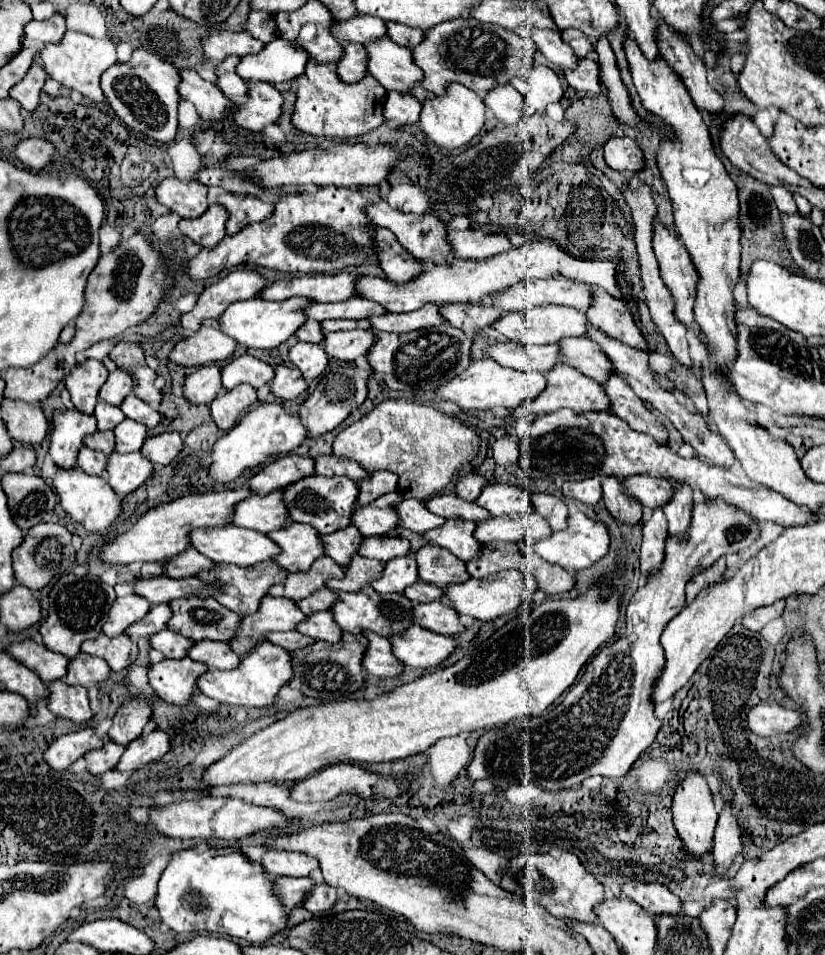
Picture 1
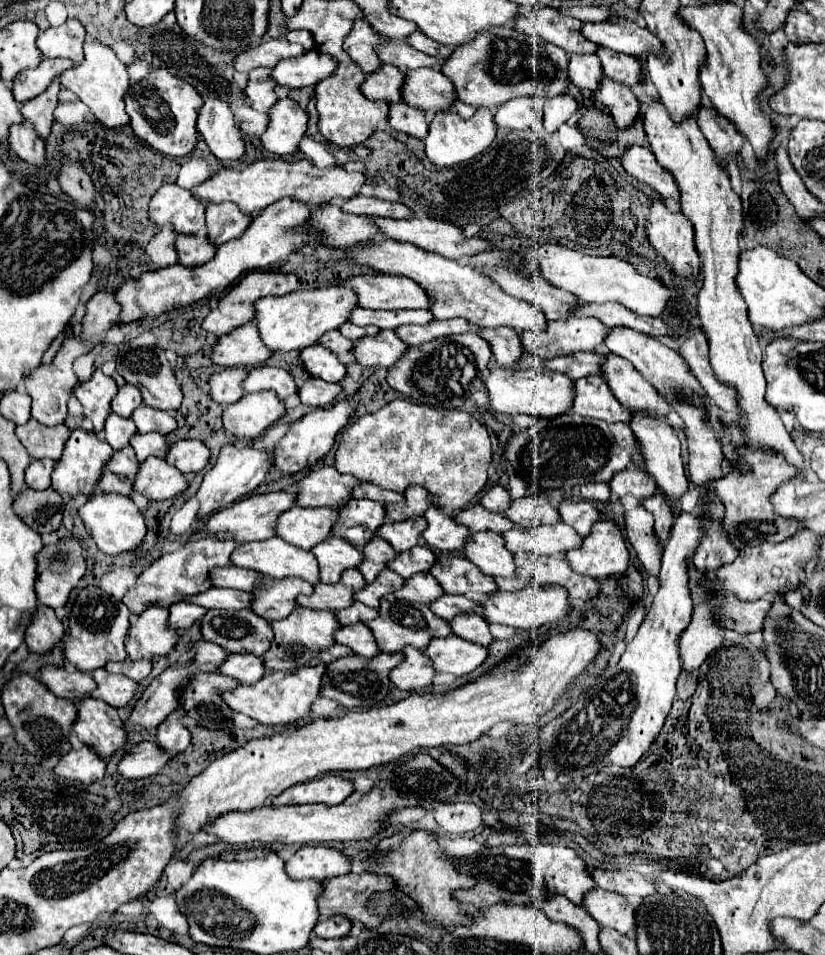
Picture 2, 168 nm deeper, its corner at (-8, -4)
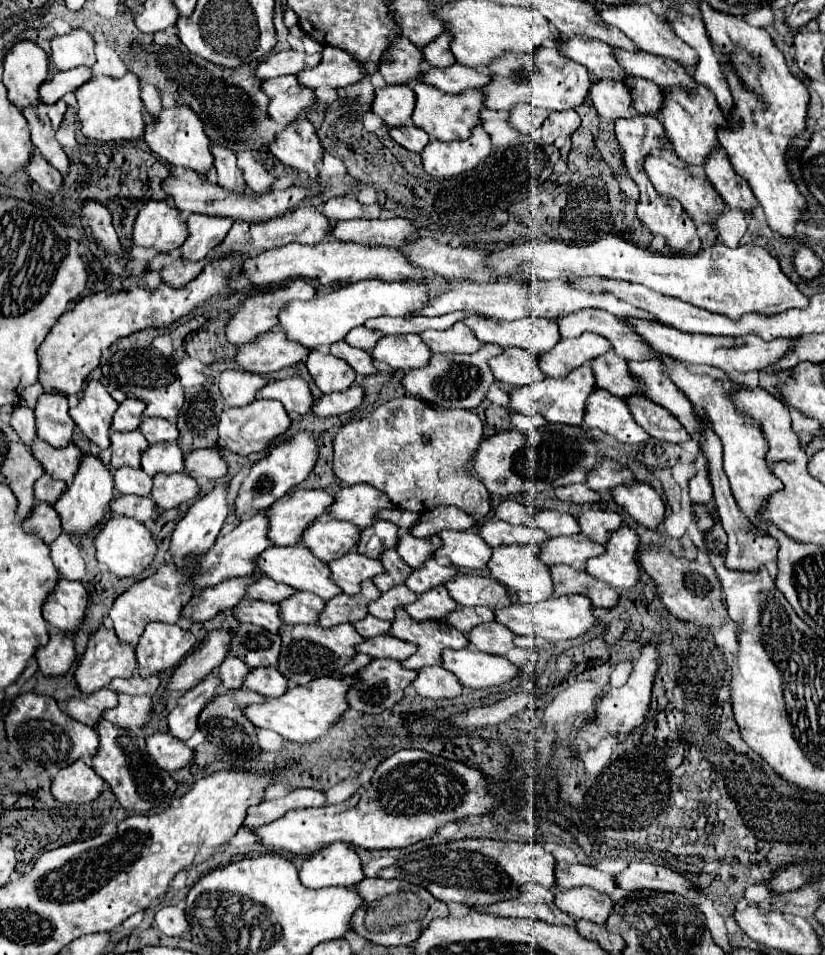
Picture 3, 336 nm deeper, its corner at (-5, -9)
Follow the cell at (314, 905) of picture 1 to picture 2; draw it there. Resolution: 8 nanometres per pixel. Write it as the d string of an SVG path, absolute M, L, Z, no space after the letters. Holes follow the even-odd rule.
M327 918L315 926L315 934L321 938L345 938L351 932L351 922L343 918Z

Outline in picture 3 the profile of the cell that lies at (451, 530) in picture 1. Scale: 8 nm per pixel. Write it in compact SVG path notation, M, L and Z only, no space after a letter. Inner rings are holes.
M518 545L492 547L492 557L486 569L492 579L516 593L540 591L542 597L550 597L552 593L548 565L538 559L538 553L532 553L532 557L524 559Z

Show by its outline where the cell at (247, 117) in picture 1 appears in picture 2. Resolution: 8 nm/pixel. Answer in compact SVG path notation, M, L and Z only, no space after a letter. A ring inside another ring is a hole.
M281 98L269 114L271 122L267 132L261 136L263 148L267 152L289 156L299 152L299 142L305 138L309 116L307 112L291 98Z

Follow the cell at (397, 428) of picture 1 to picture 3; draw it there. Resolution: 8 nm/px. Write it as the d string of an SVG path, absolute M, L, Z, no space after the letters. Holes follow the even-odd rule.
M418 397L392 399L380 405L370 415L344 425L334 437L334 473L344 485L368 483L388 495L388 499L402 509L416 513L438 505L456 505L474 519L482 519L490 511L490 493L474 475L466 475L470 459L482 441L482 421L466 409L438 409L422 403Z

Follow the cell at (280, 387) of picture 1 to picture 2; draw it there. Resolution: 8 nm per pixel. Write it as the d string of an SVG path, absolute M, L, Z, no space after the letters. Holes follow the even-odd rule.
M309 378L299 388L299 398L307 406L329 406L341 394L341 384L329 384L319 378Z

